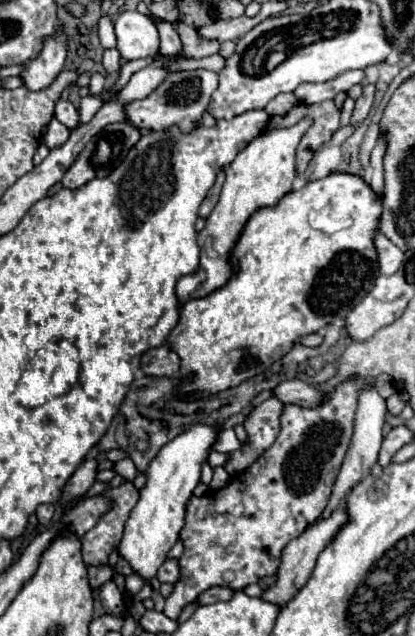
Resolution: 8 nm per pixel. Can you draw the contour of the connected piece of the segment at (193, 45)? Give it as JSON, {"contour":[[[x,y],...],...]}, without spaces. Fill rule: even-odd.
{"contour":[[[174,20],[172,26],[174,26],[174,30],[180,34],[180,38],[184,42],[182,56],[186,56],[186,58],[204,58],[204,56],[210,56],[210,54],[218,52],[218,48],[220,48],[218,40],[200,38],[196,34],[196,28],[186,26],[182,20]]]}

